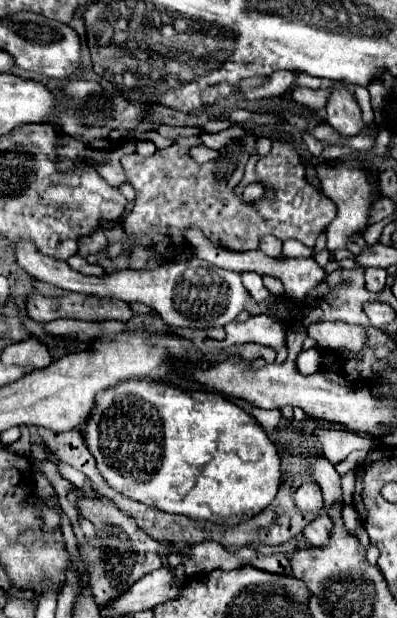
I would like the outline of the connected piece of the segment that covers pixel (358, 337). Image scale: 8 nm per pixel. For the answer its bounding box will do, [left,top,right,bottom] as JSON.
[307,322,367,352]

